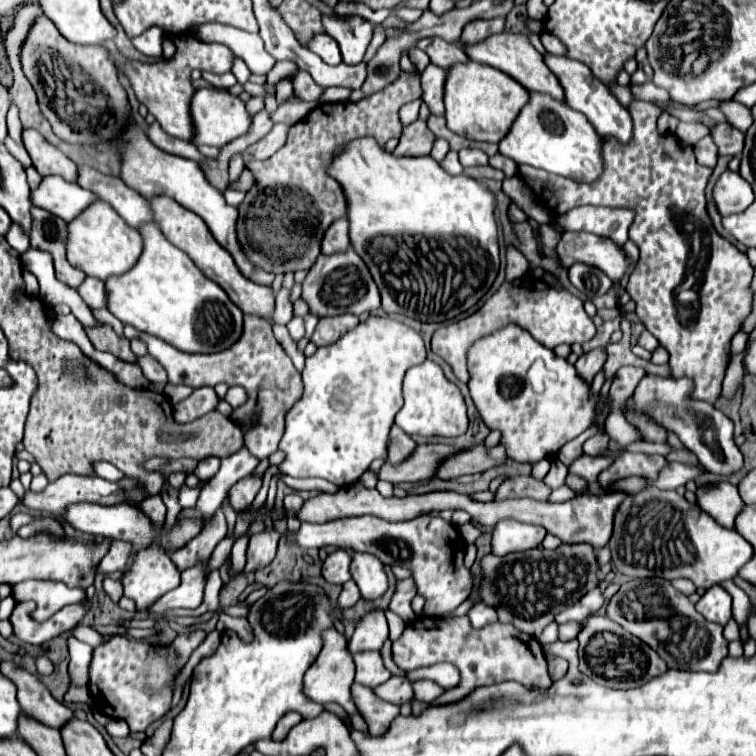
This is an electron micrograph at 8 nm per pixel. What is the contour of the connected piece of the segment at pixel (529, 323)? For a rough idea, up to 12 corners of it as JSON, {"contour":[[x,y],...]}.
{"contour":[[525,277],[439,327],[431,349],[463,383],[471,343],[507,323],[539,343],[585,343],[583,301]]}

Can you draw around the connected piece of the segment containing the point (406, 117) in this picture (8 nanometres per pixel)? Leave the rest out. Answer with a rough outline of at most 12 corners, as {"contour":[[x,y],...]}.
{"contour":[[421,99],[405,103],[399,111],[403,125],[419,117]]}

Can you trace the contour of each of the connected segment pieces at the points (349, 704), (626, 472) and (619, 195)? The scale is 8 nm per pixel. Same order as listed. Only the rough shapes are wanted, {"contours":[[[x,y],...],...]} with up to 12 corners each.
{"contours":[[[325,631],[323,649],[305,673],[305,695],[339,703],[357,715],[351,697],[355,665],[347,639]],[[623,453],[597,483],[641,475],[657,479],[667,459],[661,455]],[[631,101],[605,175],[517,175],[557,215],[635,211],[627,285],[671,375],[715,403],[753,267],[715,231],[713,169]]]}

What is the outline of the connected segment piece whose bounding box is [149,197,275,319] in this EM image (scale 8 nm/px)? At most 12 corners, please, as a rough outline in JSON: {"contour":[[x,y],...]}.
{"contour":[[151,199],[157,225],[243,313],[271,319],[271,287],[251,283],[193,211]]}

